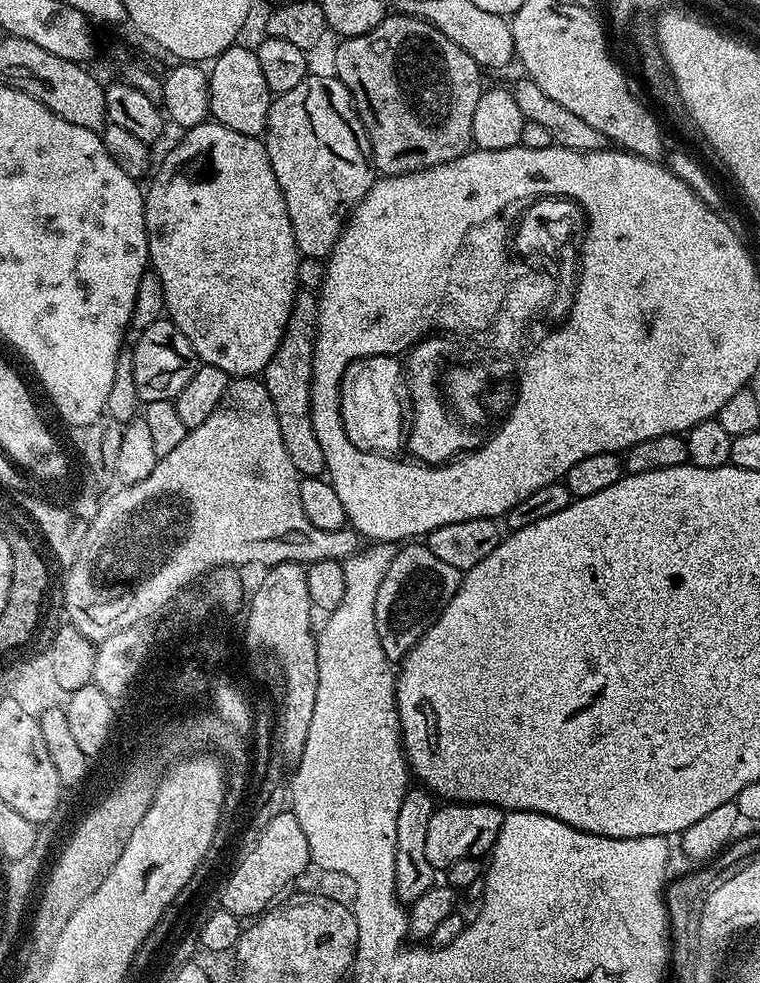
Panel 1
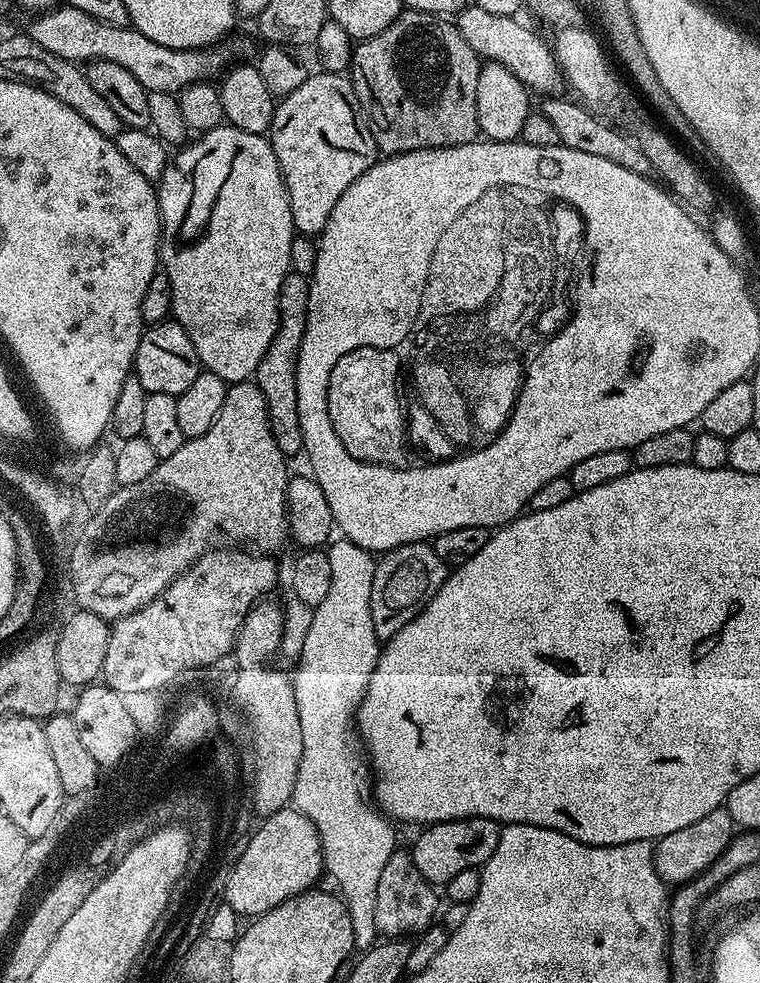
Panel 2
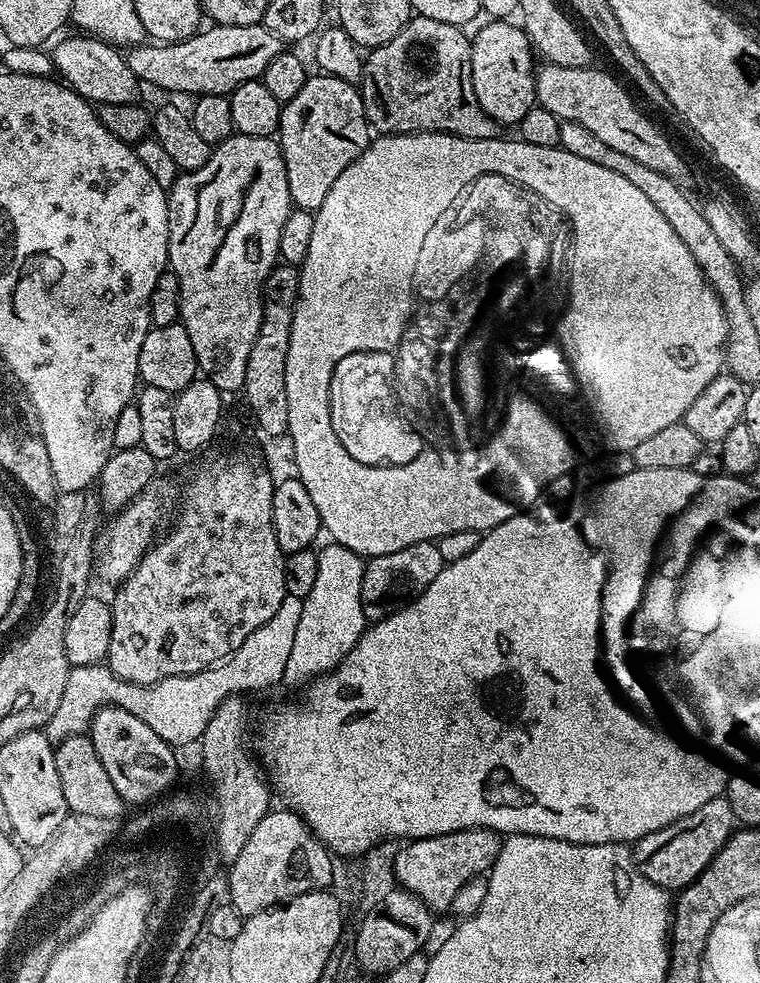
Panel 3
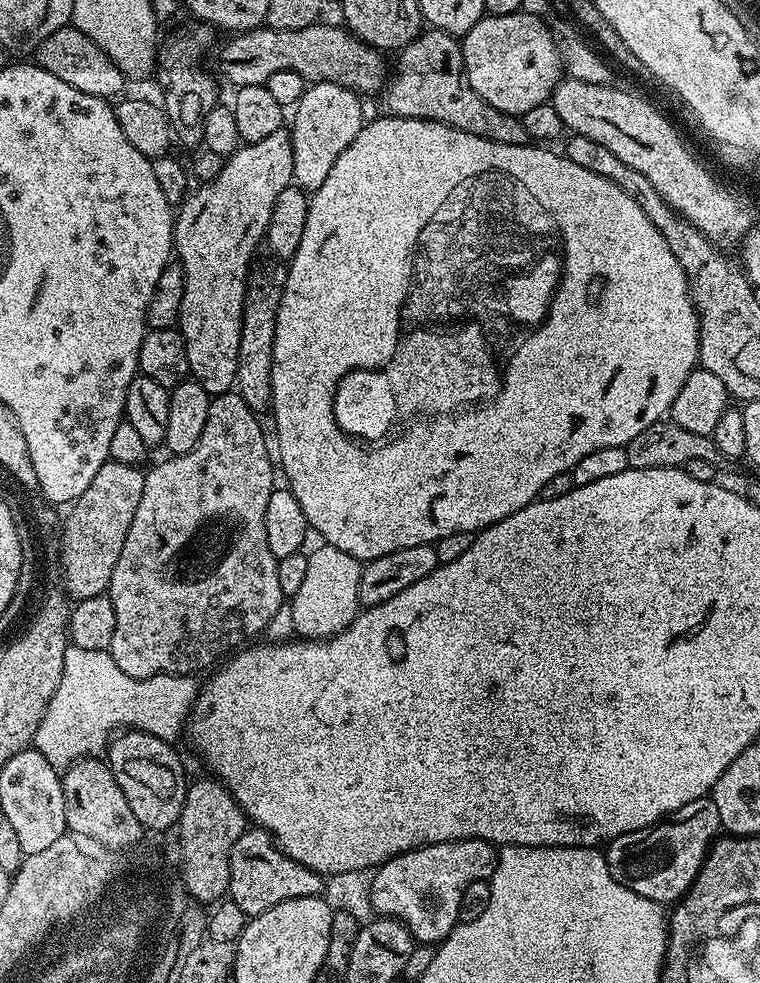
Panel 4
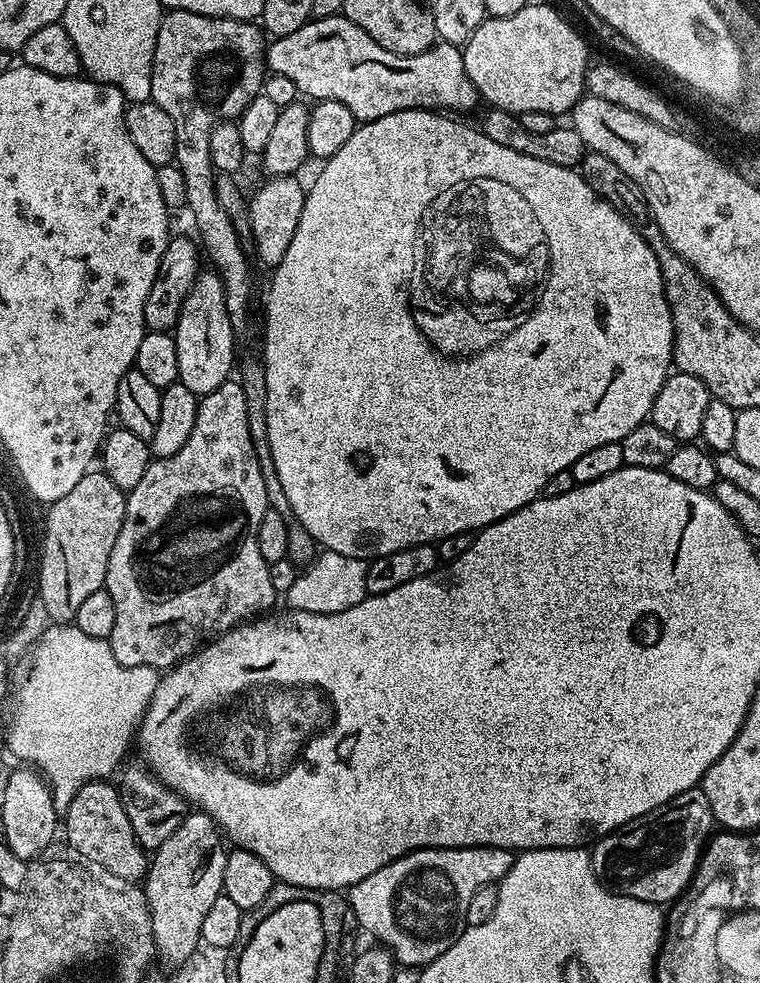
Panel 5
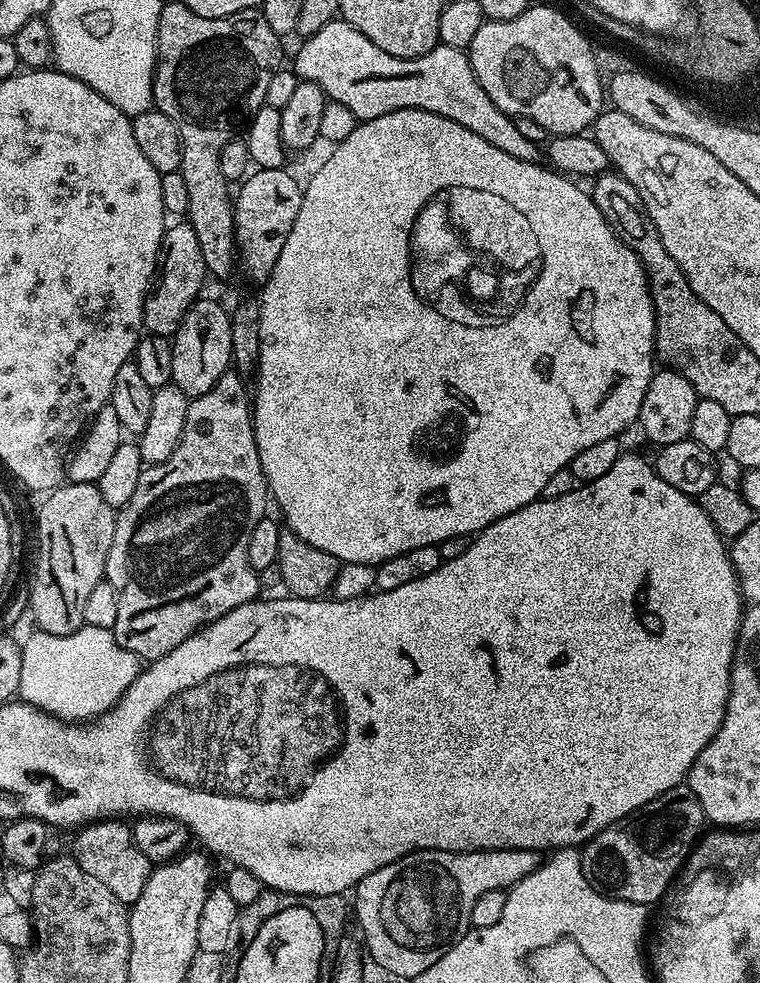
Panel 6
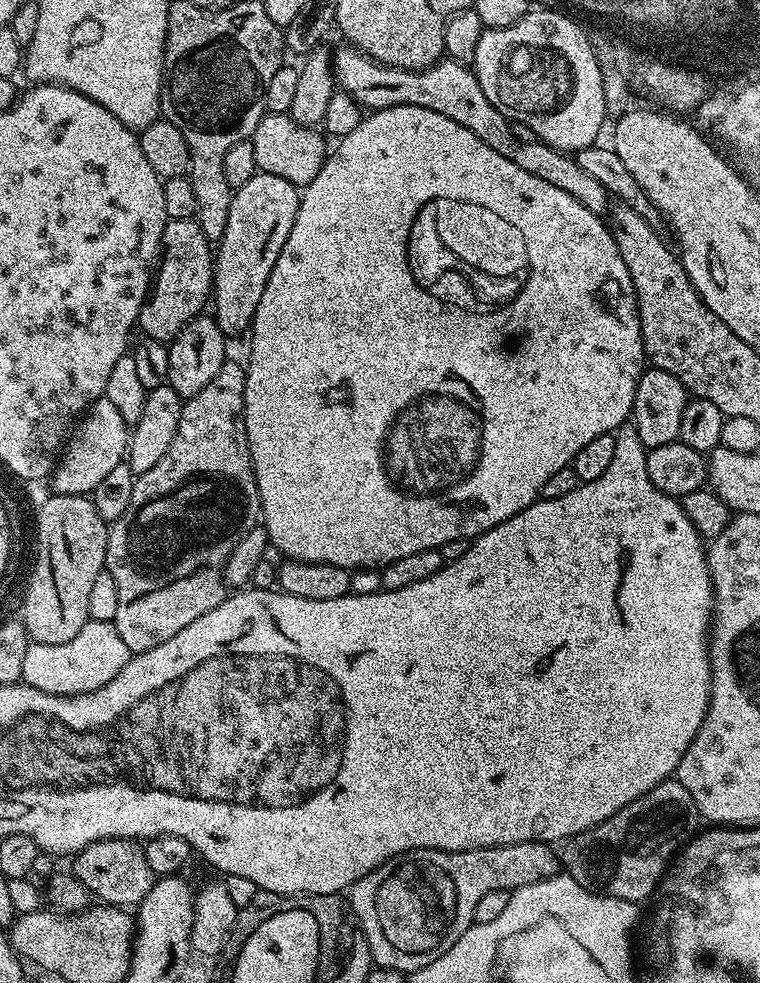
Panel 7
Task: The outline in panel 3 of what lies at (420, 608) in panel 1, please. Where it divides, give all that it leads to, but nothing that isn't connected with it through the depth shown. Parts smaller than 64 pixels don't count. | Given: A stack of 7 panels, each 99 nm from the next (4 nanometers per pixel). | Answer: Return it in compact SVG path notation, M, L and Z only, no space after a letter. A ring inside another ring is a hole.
M430 540L394 550L394 554L371 557L365 563L362 574L362 610L365 621L385 620L390 614L415 600L427 590L430 582L434 582L434 578L438 578L444 565L442 554L438 554L438 546Z

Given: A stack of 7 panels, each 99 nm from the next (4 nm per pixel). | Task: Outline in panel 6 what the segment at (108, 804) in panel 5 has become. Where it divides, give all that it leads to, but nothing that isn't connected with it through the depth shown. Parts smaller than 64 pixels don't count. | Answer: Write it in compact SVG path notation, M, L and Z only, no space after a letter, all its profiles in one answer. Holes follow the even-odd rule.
M104 818L99 822L81 827L75 836L74 857L82 870L102 882L114 898L120 900L125 906L131 906L138 898L138 894L142 894L142 886L146 886L154 867L146 858L146 854L138 850L132 837L131 827L119 819Z

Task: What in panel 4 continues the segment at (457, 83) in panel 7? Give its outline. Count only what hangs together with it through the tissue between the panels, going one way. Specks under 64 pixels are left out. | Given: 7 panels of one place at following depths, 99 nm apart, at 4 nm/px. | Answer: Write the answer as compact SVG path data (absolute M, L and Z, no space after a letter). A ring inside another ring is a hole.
M317 22L306 26L302 30L278 30L261 26L254 28L250 32L242 32L228 38L228 41L220 48L220 53L216 56L215 71L221 77L232 83L236 88L245 88L246 86L258 86L259 84L267 85L270 74L274 74L278 70L294 70L298 74L302 74L302 78L306 82L334 82L352 89L357 94L365 94L364 92L379 93L385 87L386 81L390 76L390 68L384 65L384 60L379 51L368 47L362 40L357 40L347 27L339 26L335 28L332 24L324 24L325 22Z

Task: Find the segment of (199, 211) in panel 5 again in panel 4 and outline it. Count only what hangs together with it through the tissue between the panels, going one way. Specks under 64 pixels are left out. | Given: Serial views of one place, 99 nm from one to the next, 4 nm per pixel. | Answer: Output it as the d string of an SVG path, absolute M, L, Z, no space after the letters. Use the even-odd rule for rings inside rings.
M192 22L189 28L176 32L168 41L159 45L156 54L155 71L160 72L160 88L164 91L162 107L168 114L168 119L179 129L178 136L188 144L201 143L199 127L204 123L204 116L216 103L217 77L211 71L207 72L200 63L212 44L214 29L212 25L203 22ZM212 76L213 77L212 77ZM216 79L216 80L215 80ZM180 128L184 128L180 132ZM275 258L253 263L248 273L248 293L244 299L240 337L238 338L238 370L235 391L257 414L264 414L272 406L272 363L274 362L274 326L278 318L278 306L282 302L282 290L286 286L288 264Z

